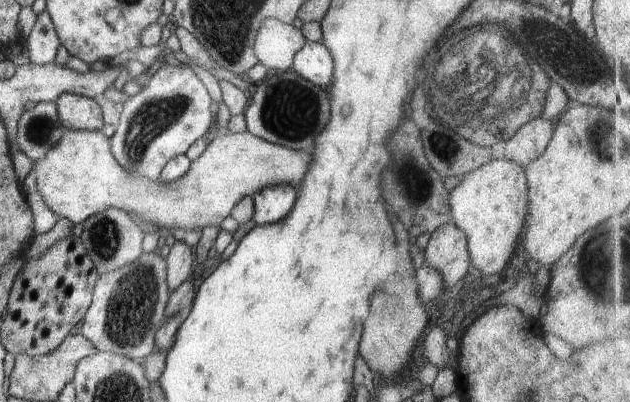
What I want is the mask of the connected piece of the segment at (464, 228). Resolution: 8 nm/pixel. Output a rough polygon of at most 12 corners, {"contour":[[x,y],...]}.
{"contour":[[494,159],[449,193],[450,219],[484,275],[512,266],[525,169]]}

